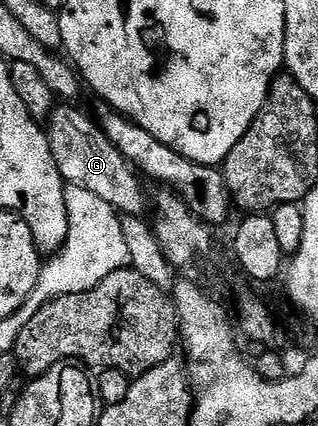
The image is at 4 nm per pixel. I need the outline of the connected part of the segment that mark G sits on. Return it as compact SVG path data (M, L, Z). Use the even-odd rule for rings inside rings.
M73 106L61 107L65 108L54 107L48 117L47 139L49 141L49 150L53 155L53 161L59 170L62 180L65 181L66 185L74 188L91 190L91 194L103 198L103 202L107 202L117 209L121 216L141 216L144 213L145 196L141 193L141 186L137 182L137 180L139 181L138 175L131 169L129 161L121 157L120 150L95 127L94 121L90 117L89 121L87 117L80 116L73 109Z

